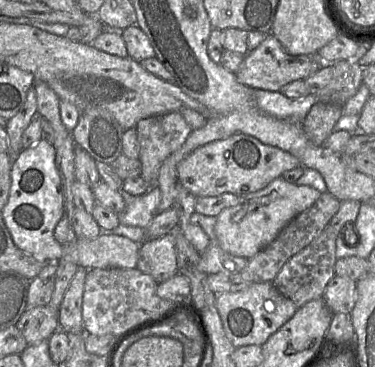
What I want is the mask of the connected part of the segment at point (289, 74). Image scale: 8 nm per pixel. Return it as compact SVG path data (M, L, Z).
M269 33L258 47L248 51L235 75L238 82L252 89L279 92L295 80L305 80L320 66L321 61L316 55L291 55L284 50L278 39Z

